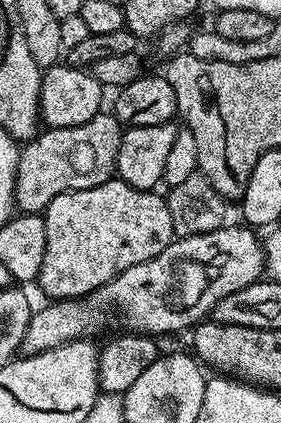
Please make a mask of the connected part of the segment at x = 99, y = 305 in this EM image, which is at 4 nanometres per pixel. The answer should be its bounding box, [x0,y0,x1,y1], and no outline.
[19,224,265,357]

